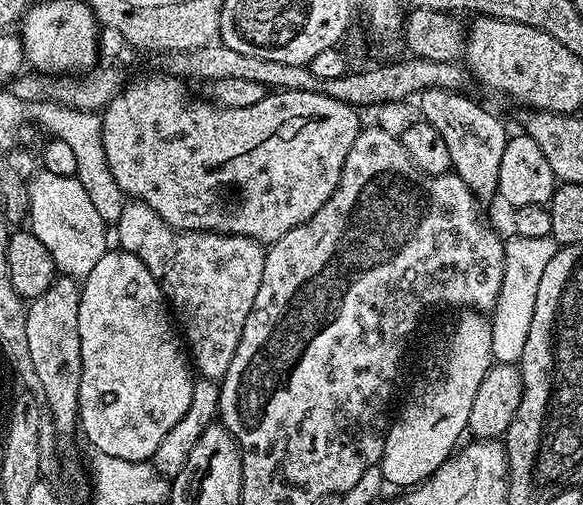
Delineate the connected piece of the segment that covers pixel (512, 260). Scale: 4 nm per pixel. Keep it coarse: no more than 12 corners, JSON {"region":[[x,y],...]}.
{"region":[[553,236],[504,243],[490,312],[497,363],[519,362]]}

